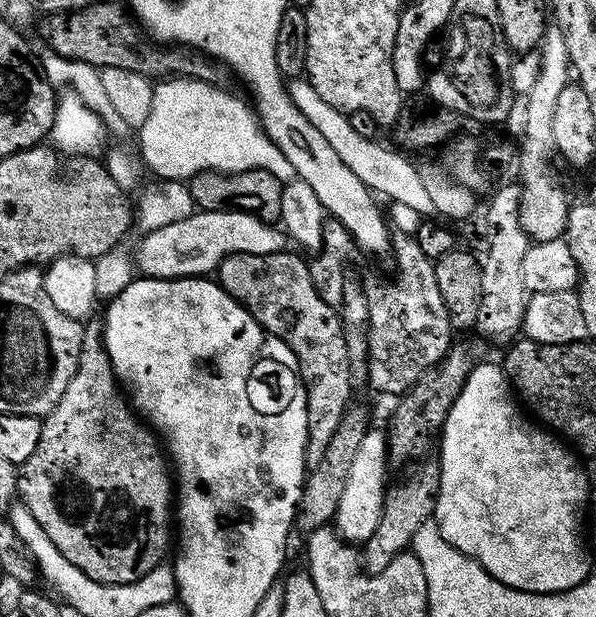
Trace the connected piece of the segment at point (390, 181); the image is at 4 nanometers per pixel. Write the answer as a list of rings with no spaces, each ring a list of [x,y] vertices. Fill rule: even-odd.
[[[308,78],[290,79],[286,87],[295,107],[330,142],[331,149],[339,154],[339,159],[363,181],[365,187],[376,194],[380,195],[381,193],[389,197],[390,202],[407,205],[419,214],[427,215],[427,213],[434,212],[434,206],[430,201],[427,189],[422,183],[420,168],[417,165],[414,166],[408,160],[410,159],[408,156],[394,148],[391,150],[379,144],[378,140],[362,137],[355,132],[348,116],[319,97],[319,93],[315,92]]]

